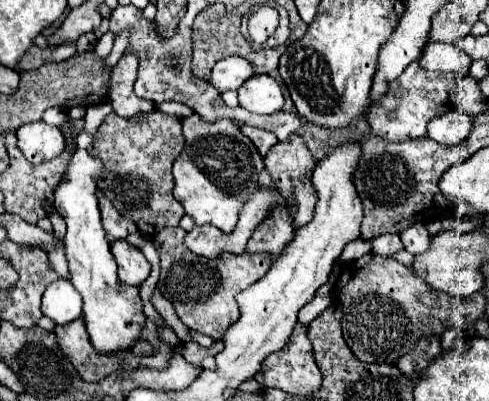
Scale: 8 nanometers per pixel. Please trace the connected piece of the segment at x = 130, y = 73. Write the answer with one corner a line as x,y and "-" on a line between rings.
132,54
122,56
120,62
112,68
106,102
122,118
132,118
136,114
146,114
154,110
152,102
144,102
134,94
136,74
138,74
138,62
136,62
136,56

